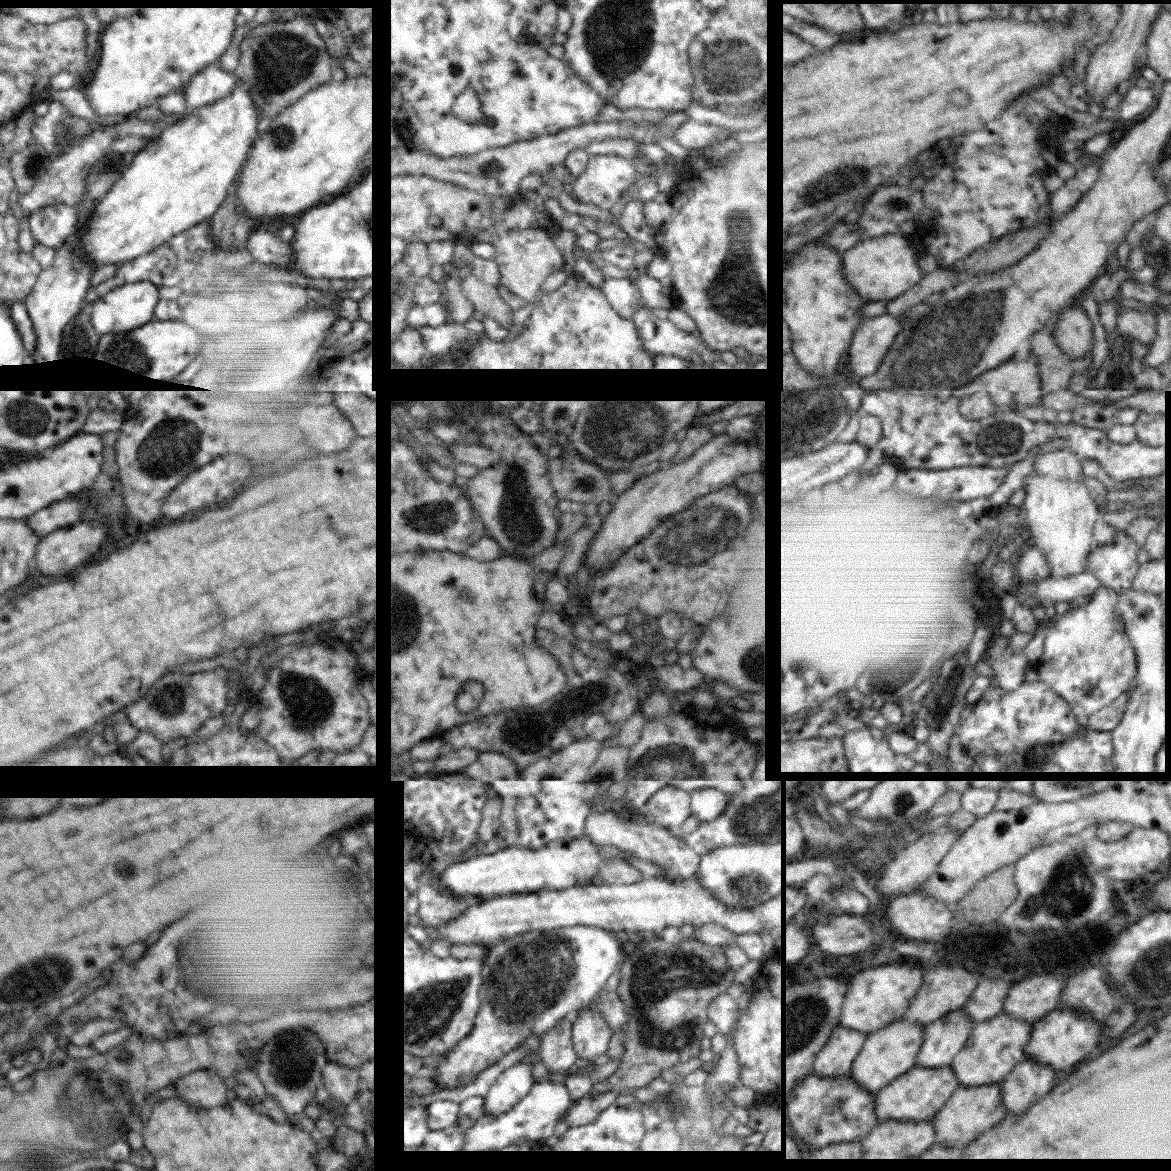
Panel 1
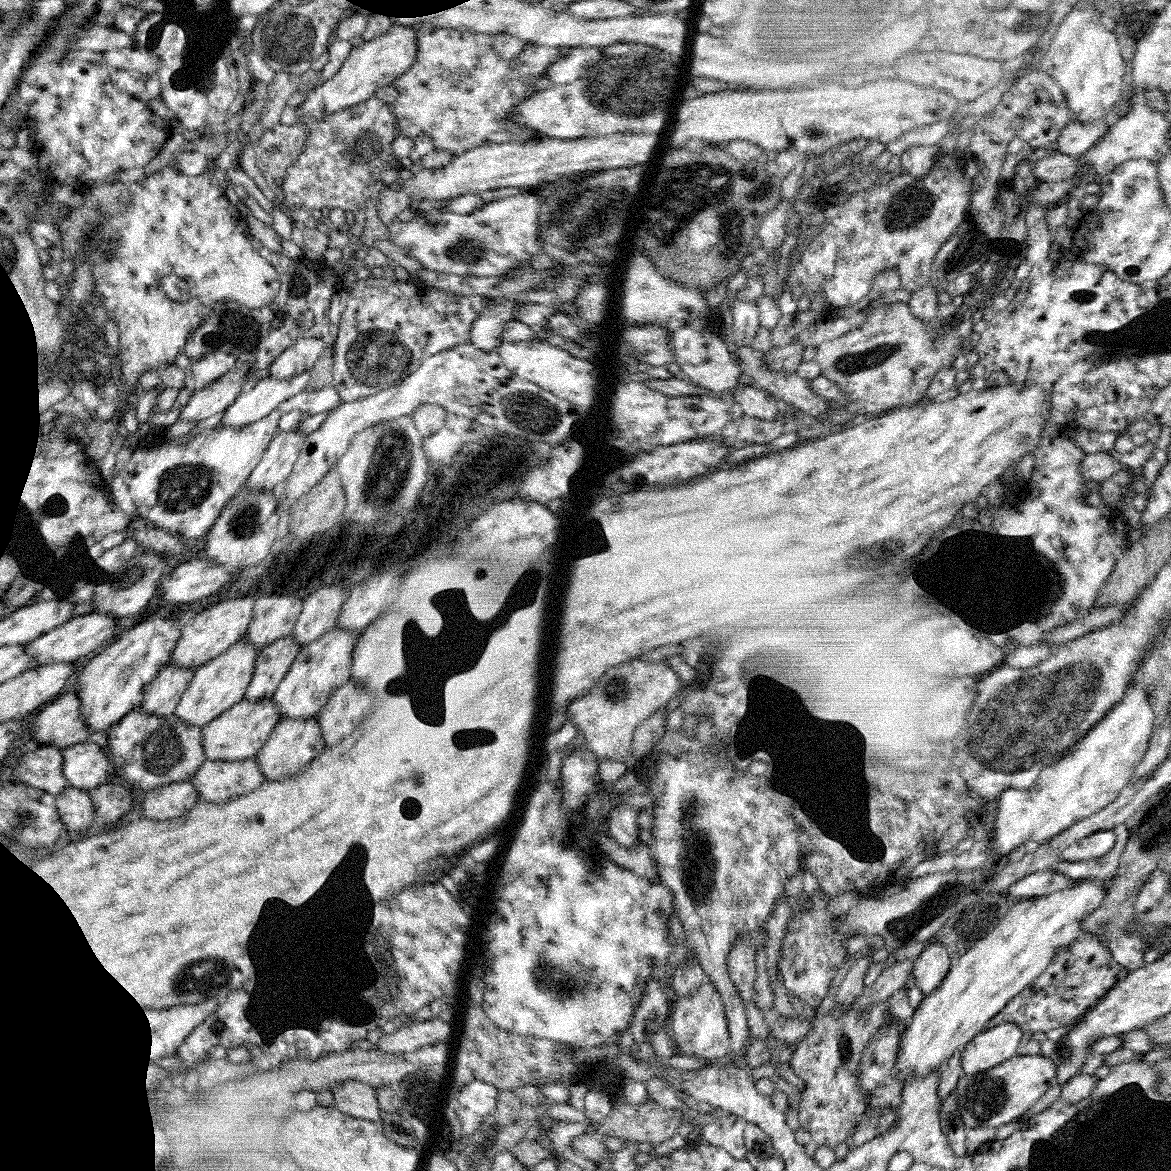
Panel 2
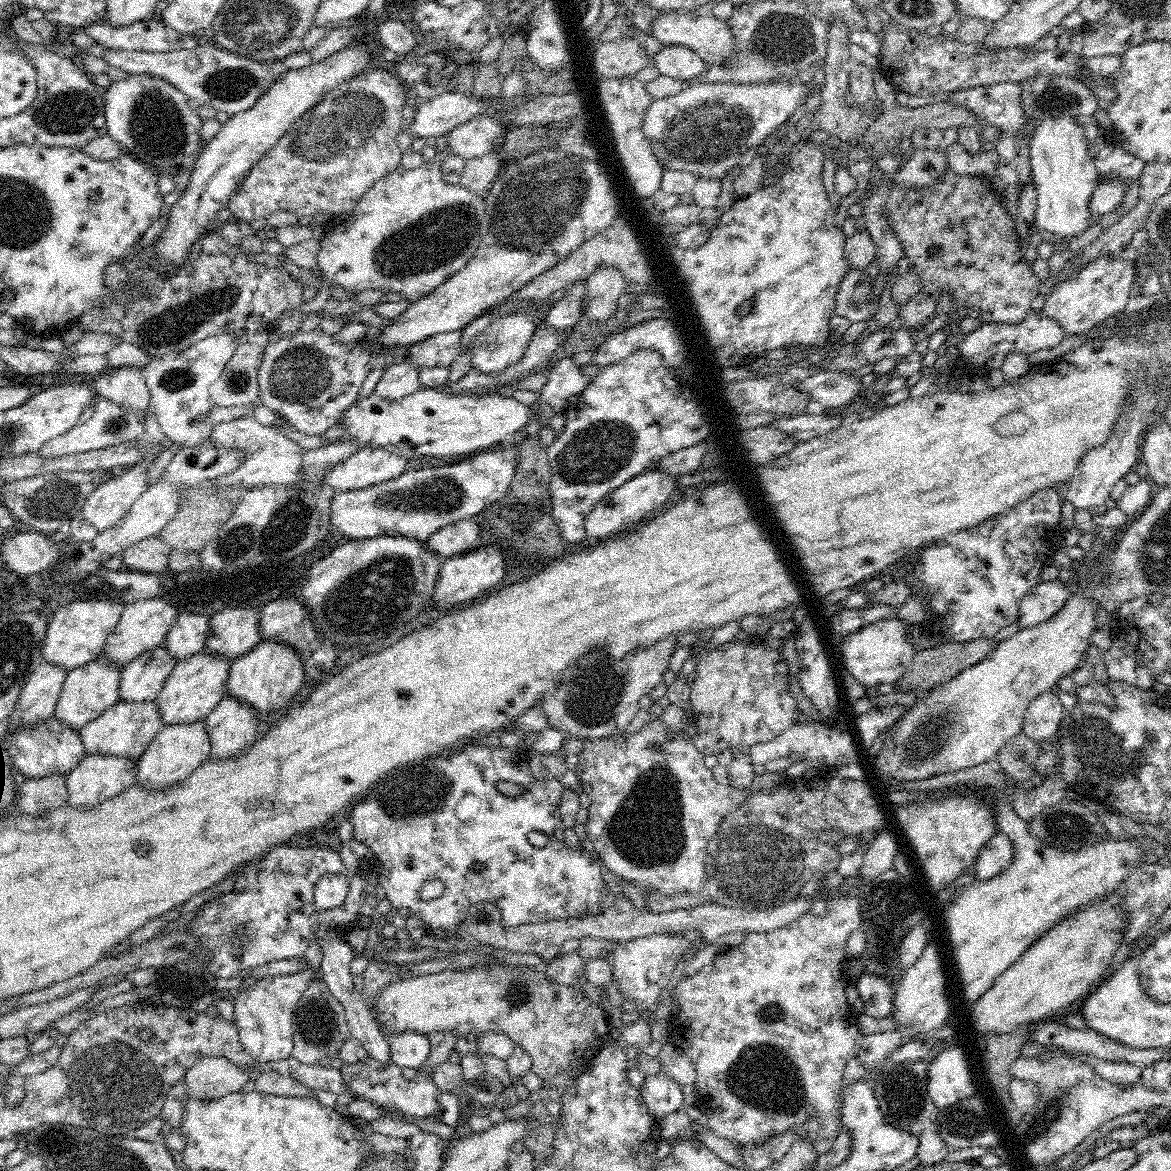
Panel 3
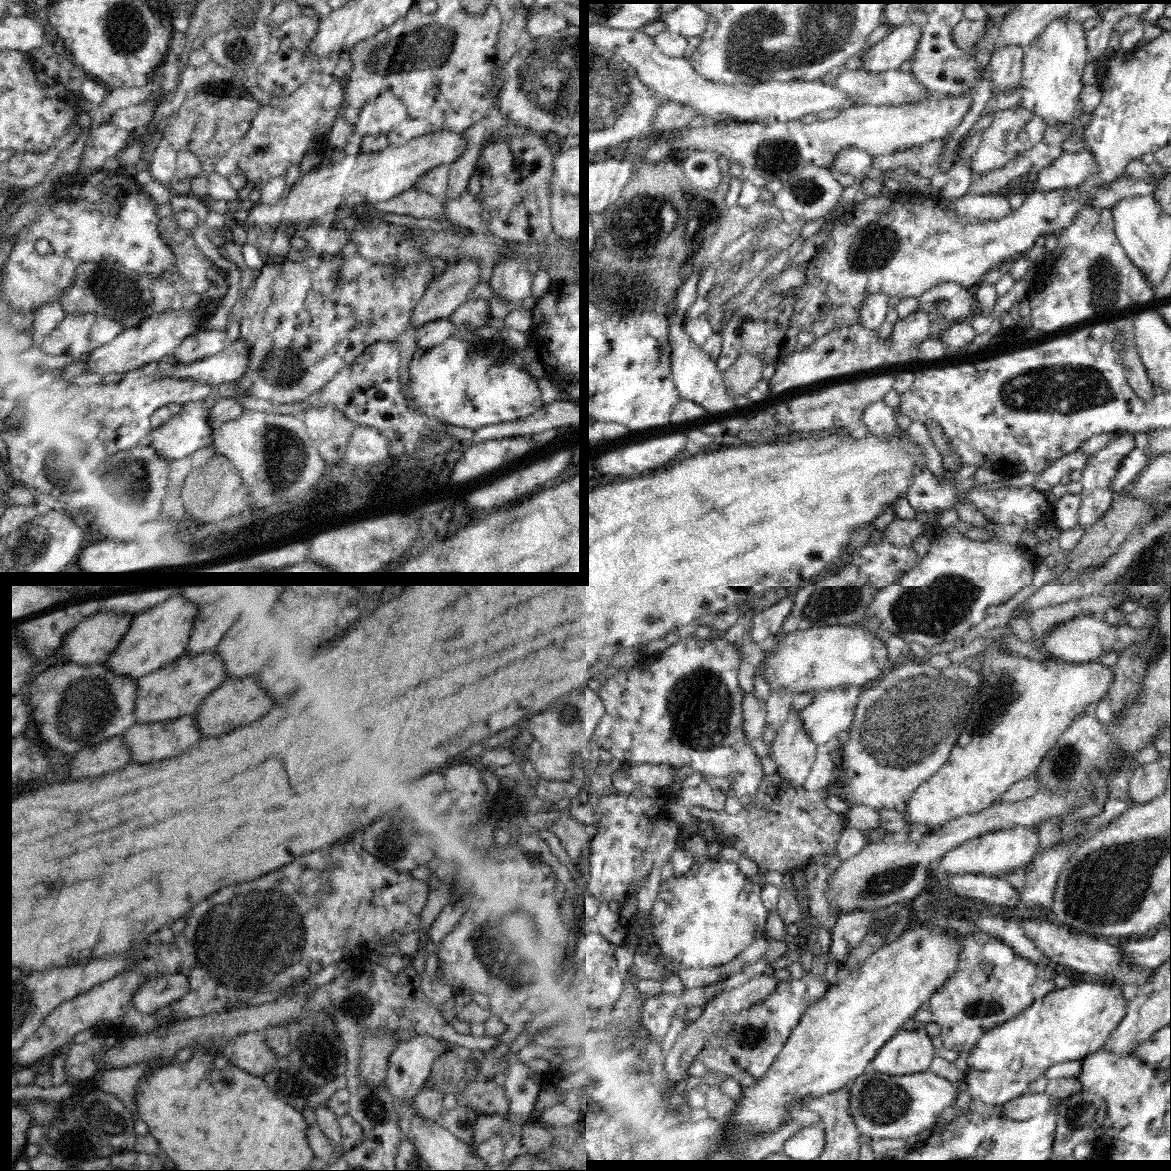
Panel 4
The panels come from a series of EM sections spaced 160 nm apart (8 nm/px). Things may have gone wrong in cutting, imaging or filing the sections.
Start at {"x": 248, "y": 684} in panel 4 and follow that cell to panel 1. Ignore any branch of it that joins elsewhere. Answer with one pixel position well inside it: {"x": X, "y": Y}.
{"x": 971, "y": 1111}

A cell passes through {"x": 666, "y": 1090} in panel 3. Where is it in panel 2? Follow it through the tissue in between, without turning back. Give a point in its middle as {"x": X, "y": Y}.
{"x": 729, "y": 1132}

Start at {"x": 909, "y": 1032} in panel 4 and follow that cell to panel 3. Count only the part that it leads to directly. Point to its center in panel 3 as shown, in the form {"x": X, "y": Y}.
{"x": 959, "y": 1072}

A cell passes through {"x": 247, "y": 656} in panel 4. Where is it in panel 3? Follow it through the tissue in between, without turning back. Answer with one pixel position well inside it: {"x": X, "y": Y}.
{"x": 196, "y": 686}

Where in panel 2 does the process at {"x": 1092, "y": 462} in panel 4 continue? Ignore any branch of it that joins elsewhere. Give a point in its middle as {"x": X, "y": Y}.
{"x": 1162, "y": 497}

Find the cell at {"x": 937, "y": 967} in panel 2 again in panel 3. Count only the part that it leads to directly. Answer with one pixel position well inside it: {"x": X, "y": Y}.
{"x": 876, "y": 992}

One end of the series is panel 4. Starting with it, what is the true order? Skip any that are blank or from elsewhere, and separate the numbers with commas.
4, 2, 1, 3

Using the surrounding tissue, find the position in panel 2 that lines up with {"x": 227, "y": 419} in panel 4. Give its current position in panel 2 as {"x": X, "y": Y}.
{"x": 337, "y": 414}

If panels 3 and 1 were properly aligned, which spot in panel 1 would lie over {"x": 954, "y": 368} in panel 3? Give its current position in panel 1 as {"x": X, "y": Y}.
{"x": 962, "y": 743}

